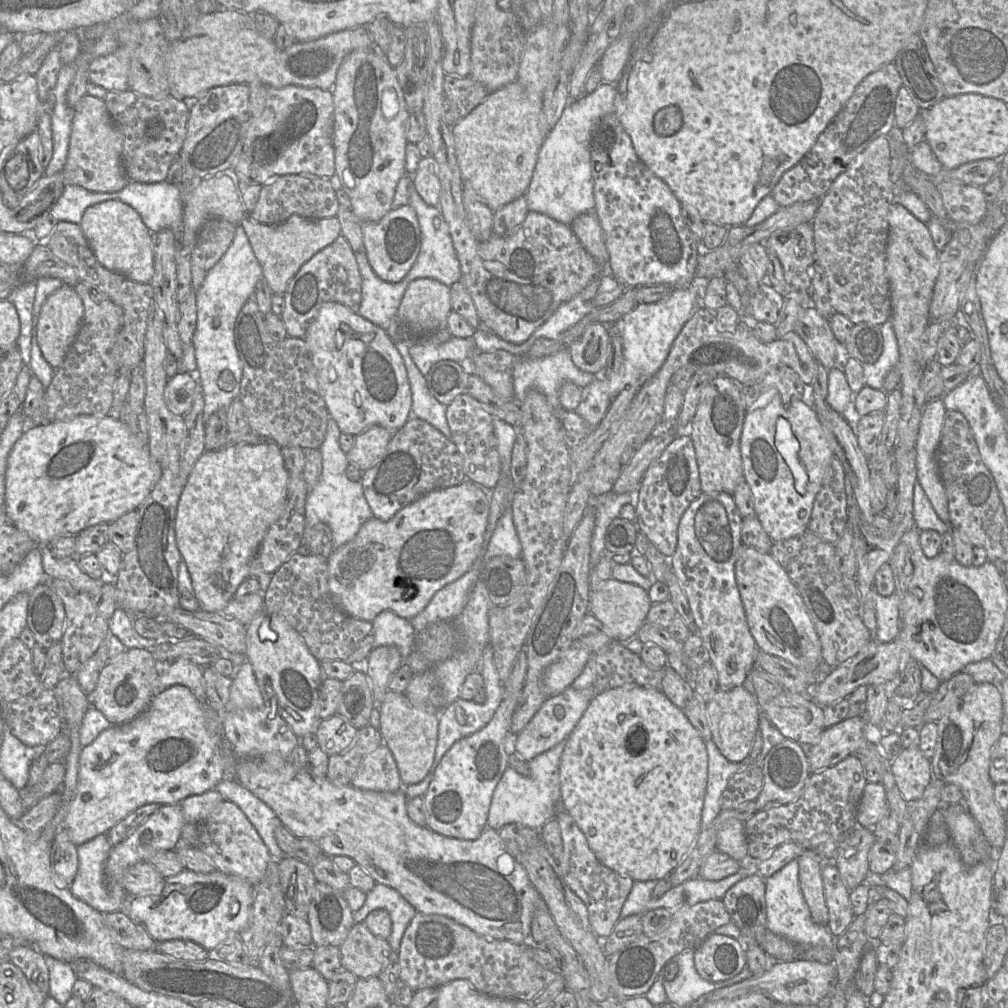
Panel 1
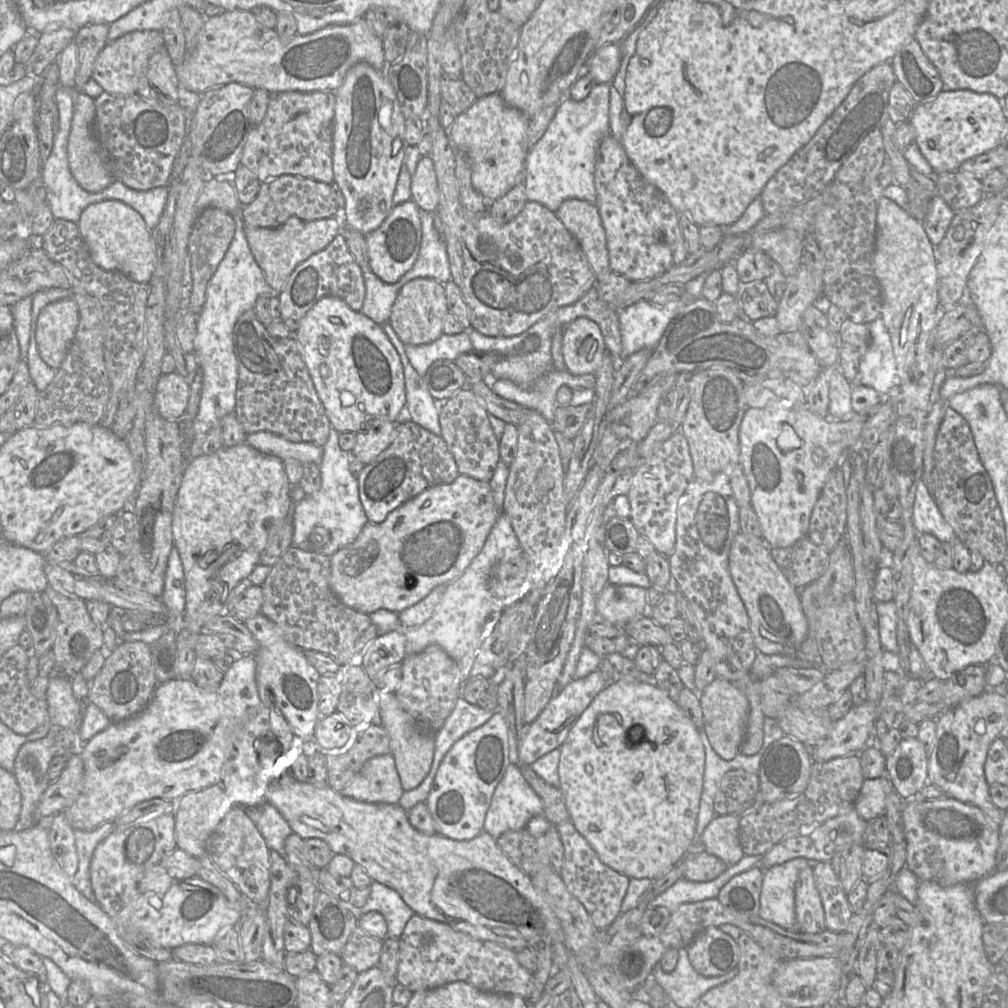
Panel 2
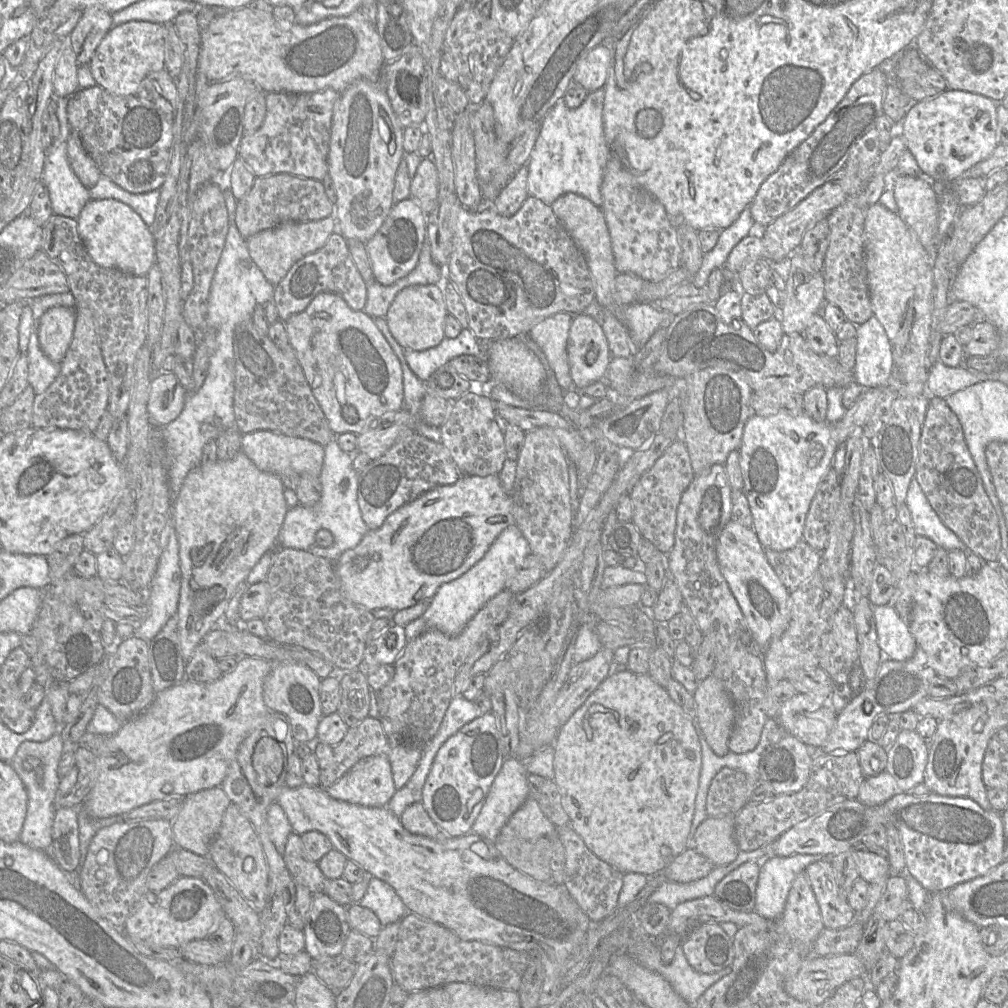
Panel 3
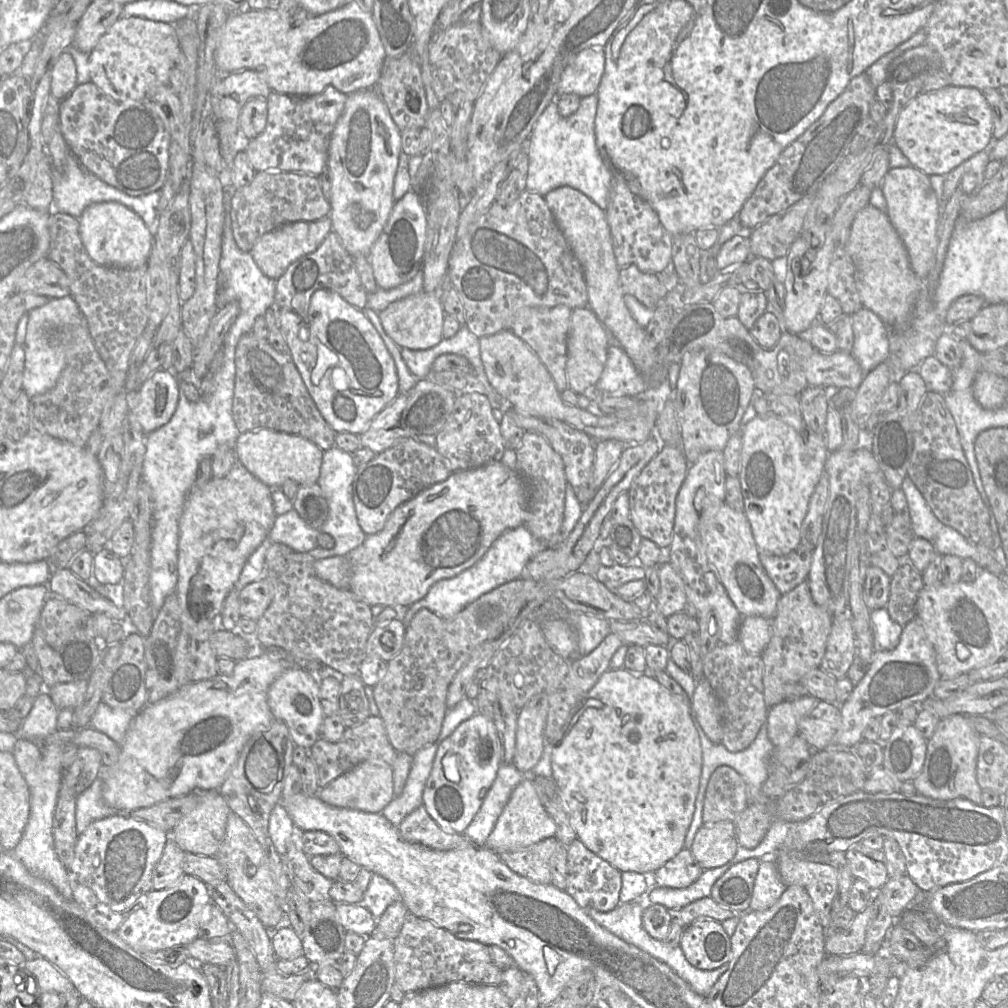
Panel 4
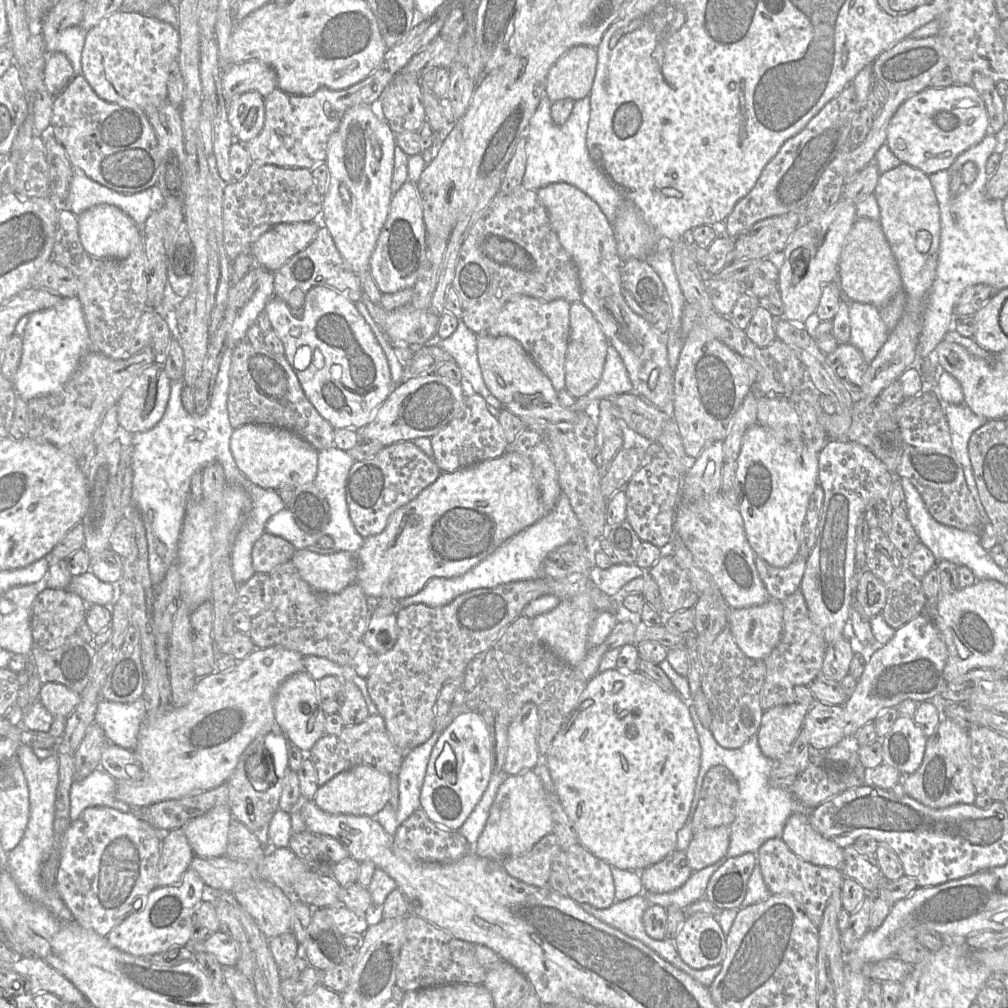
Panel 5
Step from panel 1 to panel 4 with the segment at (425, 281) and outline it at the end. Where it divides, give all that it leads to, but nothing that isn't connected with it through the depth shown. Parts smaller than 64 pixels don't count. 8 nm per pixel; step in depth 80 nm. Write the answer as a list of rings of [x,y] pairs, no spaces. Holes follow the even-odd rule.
[[[438,291],[406,296],[394,301],[378,312],[379,319],[386,334],[401,348],[412,350],[428,349],[437,345],[442,339],[443,321],[446,313]]]

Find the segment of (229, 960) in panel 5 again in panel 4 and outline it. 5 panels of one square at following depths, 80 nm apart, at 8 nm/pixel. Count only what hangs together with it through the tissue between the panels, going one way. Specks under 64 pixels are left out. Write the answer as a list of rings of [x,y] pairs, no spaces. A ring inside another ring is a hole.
[[[197,938],[186,947],[189,959],[199,966],[209,963],[225,968],[235,959],[235,950],[229,938]]]

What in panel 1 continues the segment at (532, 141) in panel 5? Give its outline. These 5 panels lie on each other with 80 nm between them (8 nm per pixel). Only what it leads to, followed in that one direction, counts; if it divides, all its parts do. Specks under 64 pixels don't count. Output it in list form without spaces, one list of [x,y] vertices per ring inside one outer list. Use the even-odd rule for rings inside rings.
[[[603,81],[590,94],[570,101],[539,149],[526,192],[527,209],[569,225],[579,215],[595,212],[591,169],[591,135],[596,121],[614,112],[616,83]]]

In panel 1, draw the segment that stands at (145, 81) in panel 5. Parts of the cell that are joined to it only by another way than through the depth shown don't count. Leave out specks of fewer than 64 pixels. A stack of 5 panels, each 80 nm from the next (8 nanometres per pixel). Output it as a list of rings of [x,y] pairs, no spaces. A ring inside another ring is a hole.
[[[119,46],[109,55],[90,60],[89,82],[99,85],[107,91],[129,90],[130,61],[131,49],[125,46]]]

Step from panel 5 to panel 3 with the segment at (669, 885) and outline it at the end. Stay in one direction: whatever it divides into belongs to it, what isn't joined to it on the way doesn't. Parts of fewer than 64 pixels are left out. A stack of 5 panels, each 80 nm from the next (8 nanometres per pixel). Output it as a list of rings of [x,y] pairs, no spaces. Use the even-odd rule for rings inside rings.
[[[686,849],[661,873],[666,881],[688,883],[707,876],[714,864],[695,849]]]

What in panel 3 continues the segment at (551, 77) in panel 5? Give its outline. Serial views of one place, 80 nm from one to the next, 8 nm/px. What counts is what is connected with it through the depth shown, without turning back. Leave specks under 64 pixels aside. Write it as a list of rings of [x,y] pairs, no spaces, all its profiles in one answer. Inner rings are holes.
[[[598,45],[590,50],[578,63],[573,83],[580,84],[588,93],[603,88],[611,60],[607,46]]]

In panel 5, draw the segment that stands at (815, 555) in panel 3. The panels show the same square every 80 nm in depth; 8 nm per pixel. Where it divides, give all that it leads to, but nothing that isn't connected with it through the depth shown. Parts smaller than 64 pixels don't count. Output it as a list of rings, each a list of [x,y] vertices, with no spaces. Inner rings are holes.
[[[798,555],[787,567],[778,568],[756,557],[755,565],[770,598],[783,602],[799,589],[806,567],[806,558]]]

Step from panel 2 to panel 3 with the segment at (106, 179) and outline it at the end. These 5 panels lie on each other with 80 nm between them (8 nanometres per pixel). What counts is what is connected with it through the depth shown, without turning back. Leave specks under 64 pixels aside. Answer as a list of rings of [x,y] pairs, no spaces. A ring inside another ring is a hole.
[[[71,130],[67,140],[67,155],[71,168],[80,182],[86,187],[94,187],[101,177],[101,172],[84,148],[79,134],[74,130]]]

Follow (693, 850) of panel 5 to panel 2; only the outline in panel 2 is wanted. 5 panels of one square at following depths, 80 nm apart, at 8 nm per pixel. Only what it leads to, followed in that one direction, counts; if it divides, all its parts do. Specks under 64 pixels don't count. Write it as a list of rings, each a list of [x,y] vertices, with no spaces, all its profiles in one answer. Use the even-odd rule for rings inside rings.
[[[729,814],[715,816],[701,836],[701,847],[728,866],[736,864],[745,855],[739,841],[739,818]]]

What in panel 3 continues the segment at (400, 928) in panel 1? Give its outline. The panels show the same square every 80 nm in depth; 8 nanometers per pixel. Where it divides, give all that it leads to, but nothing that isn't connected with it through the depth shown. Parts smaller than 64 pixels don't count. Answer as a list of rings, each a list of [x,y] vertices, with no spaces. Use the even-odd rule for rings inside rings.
[[[371,877],[368,889],[359,904],[372,910],[383,927],[400,922],[408,913],[406,905],[394,888],[376,877]]]

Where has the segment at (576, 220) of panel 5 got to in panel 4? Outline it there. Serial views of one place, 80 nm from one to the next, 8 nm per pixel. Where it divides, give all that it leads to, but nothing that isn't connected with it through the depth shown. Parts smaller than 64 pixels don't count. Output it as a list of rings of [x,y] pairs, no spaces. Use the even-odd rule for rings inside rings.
[[[561,186],[558,188],[555,188],[553,190],[551,190],[550,192],[548,192],[545,196],[544,196],[544,200],[548,206],[548,208],[550,209],[550,211],[552,212],[555,221],[557,222],[568,246],[570,247],[571,251],[573,252],[573,254],[575,255],[575,257],[577,258],[577,260],[579,261],[579,263],[581,264],[581,267],[583,269],[583,273],[584,273],[584,278],[585,278],[585,282],[586,282],[586,286],[587,286],[587,293],[588,293],[588,307],[594,312],[594,314],[597,316],[598,320],[603,324],[603,326],[618,340],[620,347],[626,352],[626,354],[629,356],[629,358],[631,359],[632,363],[634,364],[636,370],[639,372],[639,374],[641,376],[644,377],[644,379],[647,381],[647,384],[649,387],[658,387],[658,381],[656,380],[656,373],[659,370],[659,367],[667,367],[661,364],[660,361],[660,355],[658,353],[658,347],[655,344],[655,342],[650,338],[650,335],[648,335],[647,331],[645,328],[642,328],[641,326],[639,326],[639,324],[634,320],[634,318],[632,317],[630,311],[628,310],[628,308],[626,307],[625,303],[624,303],[624,297],[623,297],[623,292],[620,286],[620,282],[619,282],[619,274],[620,274],[620,268],[617,265],[616,262],[616,258],[614,255],[614,251],[613,251],[613,244],[612,244],[612,237],[611,237],[611,231],[610,231],[610,227],[606,218],[606,214],[605,211],[602,210],[597,204],[595,204],[589,197],[587,197],[585,194],[583,194],[582,192],[580,192],[577,189],[574,189],[570,186]]]

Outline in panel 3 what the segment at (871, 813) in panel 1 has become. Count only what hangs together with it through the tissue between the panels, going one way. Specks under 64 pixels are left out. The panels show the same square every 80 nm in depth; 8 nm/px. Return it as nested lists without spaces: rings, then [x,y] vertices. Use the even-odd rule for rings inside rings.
[[[883,771],[876,776],[866,777],[862,782],[857,799],[867,806],[878,806],[902,792],[894,778]]]

